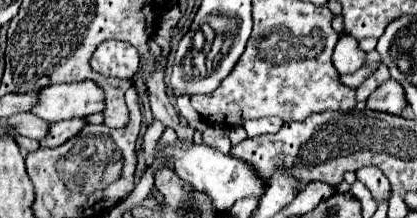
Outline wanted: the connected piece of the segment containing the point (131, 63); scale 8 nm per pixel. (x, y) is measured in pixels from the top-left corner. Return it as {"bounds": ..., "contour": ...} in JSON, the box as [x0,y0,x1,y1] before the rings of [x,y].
{"bounds":[91,41,139,80],"contour":[[[105,41],[95,49],[91,69],[101,75],[131,80],[139,69],[139,53],[125,41]]]}

